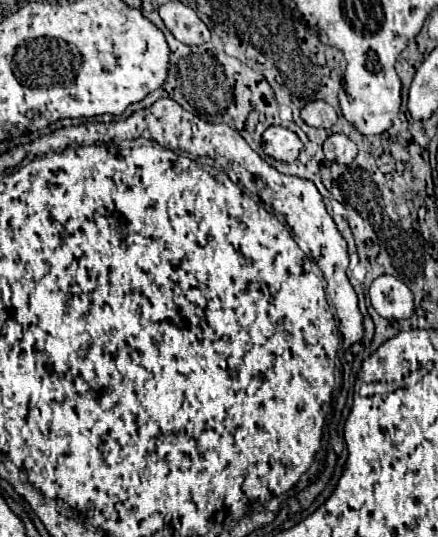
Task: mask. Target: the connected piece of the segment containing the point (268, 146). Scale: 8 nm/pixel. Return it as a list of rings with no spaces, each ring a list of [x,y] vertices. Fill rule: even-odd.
[[[271,126],[263,132],[263,152],[281,162],[293,162],[299,156],[303,142],[299,136],[283,126]]]

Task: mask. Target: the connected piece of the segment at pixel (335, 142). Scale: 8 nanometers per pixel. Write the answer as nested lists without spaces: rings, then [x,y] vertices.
[[[333,134],[325,140],[325,158],[339,164],[351,164],[357,156],[357,146],[343,134]]]

